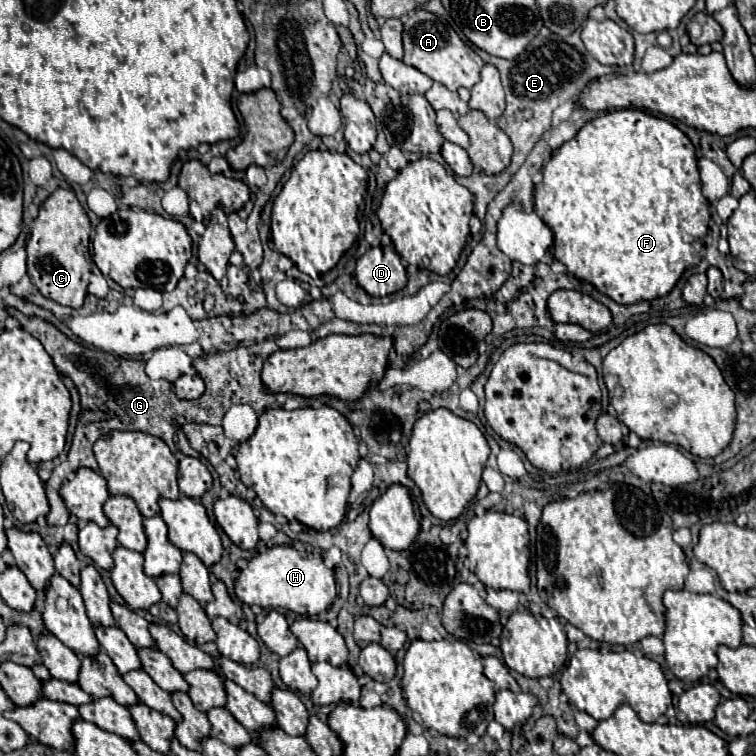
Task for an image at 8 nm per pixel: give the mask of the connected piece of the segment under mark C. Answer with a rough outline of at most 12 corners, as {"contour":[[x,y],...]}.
{"contour":[[57,188],[27,240],[37,290],[81,308],[91,276],[91,222]]}

